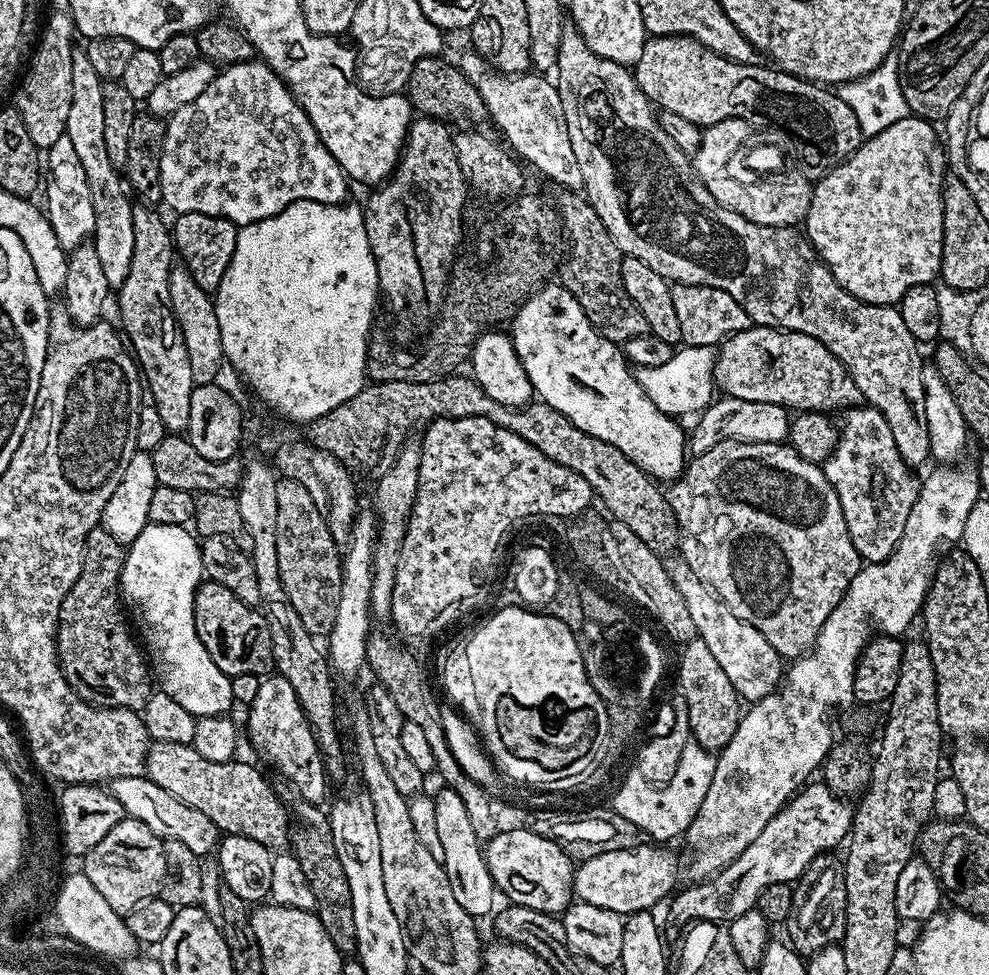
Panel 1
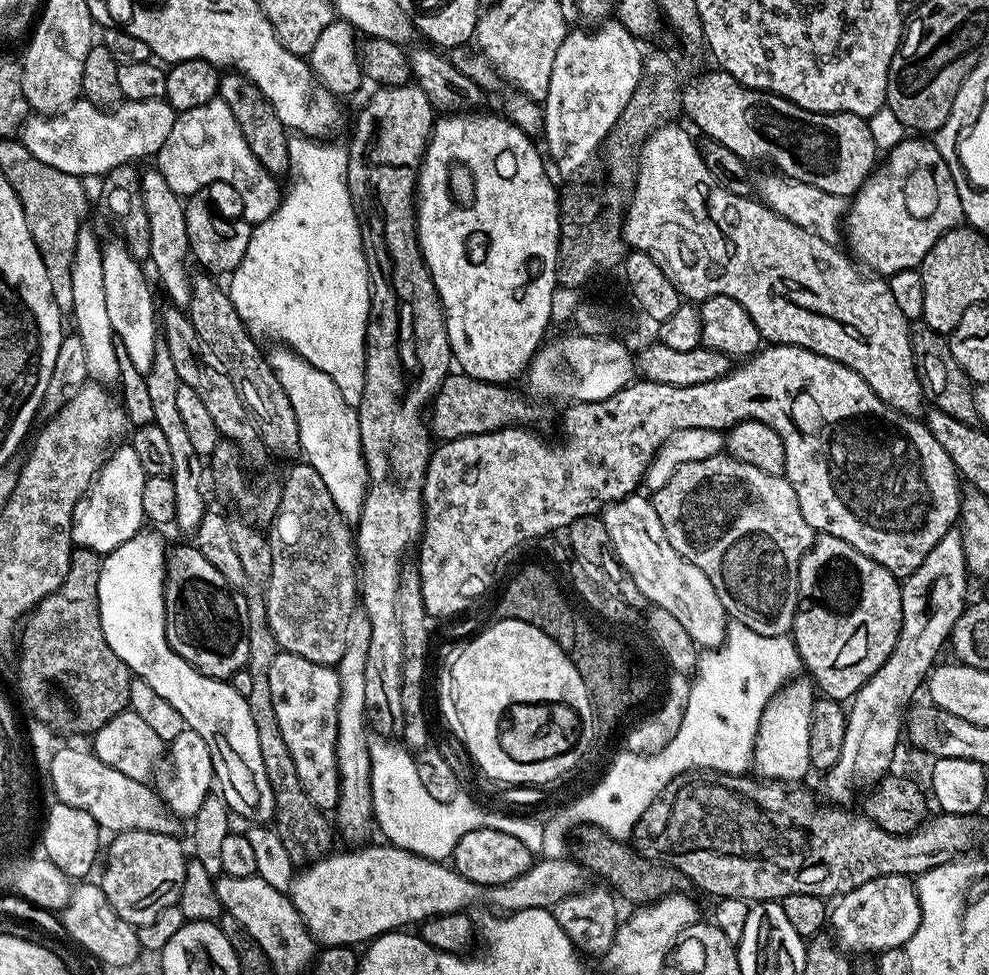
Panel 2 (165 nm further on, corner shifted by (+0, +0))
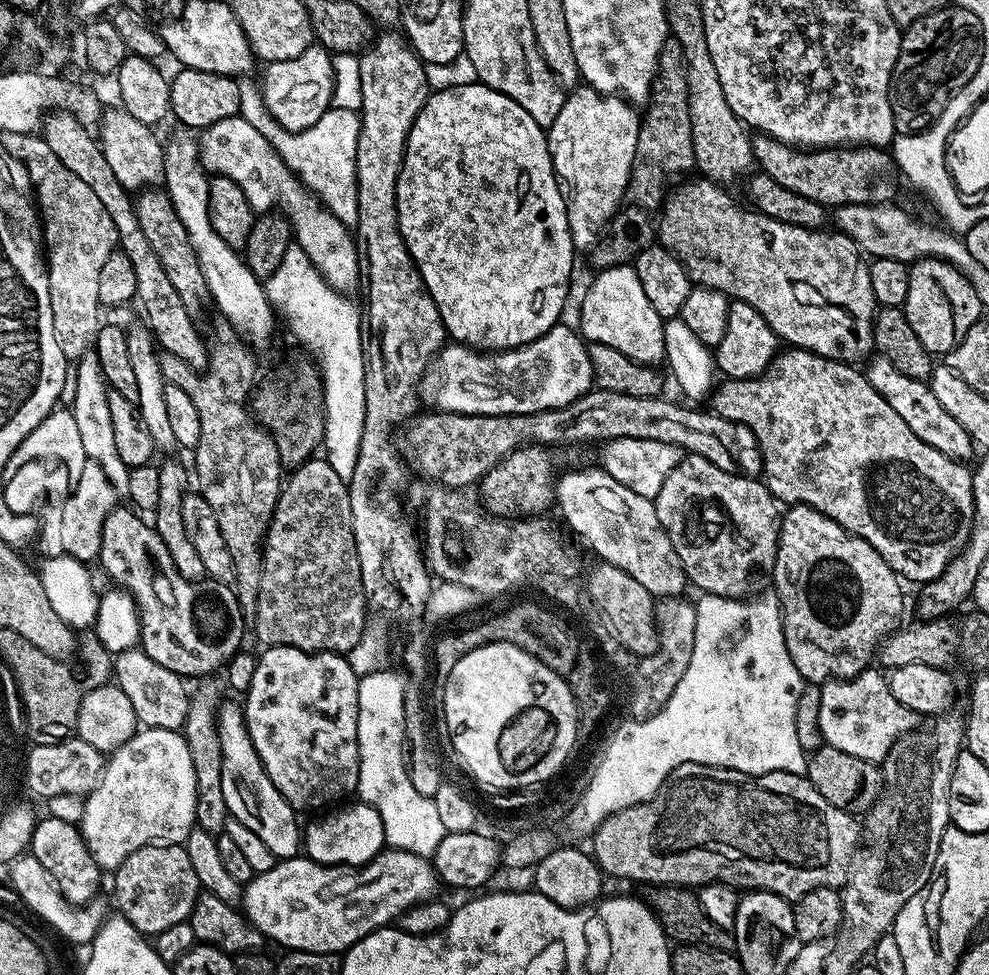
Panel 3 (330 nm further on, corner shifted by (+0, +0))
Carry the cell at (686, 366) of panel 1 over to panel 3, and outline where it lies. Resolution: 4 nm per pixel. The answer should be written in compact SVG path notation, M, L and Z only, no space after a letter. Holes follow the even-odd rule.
M557 322L550 331L542 334L534 342L524 344L521 348L507 348L504 352L482 352L475 348L465 348L463 344L455 342L449 343L440 349L439 357L429 364L424 371L424 376L420 380L419 393L425 405L430 405L433 409L442 412L460 412L462 415L524 415L536 411L550 411L551 408L564 407L568 403L574 402L580 396L589 392L593 387L592 363L588 357L588 347L582 339L581 334L575 328L568 328L564 324Z

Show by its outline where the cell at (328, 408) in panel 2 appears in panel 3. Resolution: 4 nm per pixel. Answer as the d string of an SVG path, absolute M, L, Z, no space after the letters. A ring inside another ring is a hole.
M180 130L164 144L164 178L163 187L172 199L172 208L182 220L186 234L190 238L190 246L194 246L194 254L202 266L202 276L206 278L206 286L211 303L229 320L231 331L239 334L253 349L264 348L272 340L276 332L274 309L264 292L261 277L255 276L243 255L231 248L222 238L218 238L214 228L210 226L210 210L208 209L209 173L200 164L200 149L195 135Z

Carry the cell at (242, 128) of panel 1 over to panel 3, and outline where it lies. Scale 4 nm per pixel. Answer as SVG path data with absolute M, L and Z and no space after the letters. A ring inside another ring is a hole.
M240 115L222 118L222 122L214 122L214 126L199 133L198 147L204 171L238 182L253 213L271 213L275 204L284 207L281 209L292 224L295 243L332 287L348 294L355 284L357 287L361 283L360 257L353 233L344 227L341 220L334 218L334 214L330 214L323 204L317 202L307 188L297 186L296 175L284 165L284 159L272 150L269 140L257 128L250 126L250 122L243 120Z

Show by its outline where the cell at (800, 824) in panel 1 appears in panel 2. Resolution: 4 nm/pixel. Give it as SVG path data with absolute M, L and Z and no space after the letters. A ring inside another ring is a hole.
M953 530L946 532L942 538L938 538L938 546L934 546L934 550L930 550L926 554L926 558L922 558L922 566L918 566L918 570L914 570L908 576L903 577L900 593L902 594L902 626L898 630L898 642L894 642L894 650L890 650L890 658L886 658L886 662L879 668L876 673L867 680L862 686L862 690L858 690L855 696L852 697L850 703L846 708L846 715L848 721L846 722L846 739L842 741L842 754L838 754L838 762L833 768L827 769L823 773L824 776L824 796L825 801L831 802L836 806L848 806L852 799L855 798L856 792L863 793L869 786L878 783L883 776L889 775L890 769L888 768L892 764L892 759L896 756L896 747L899 746L900 740L902 744L902 729L906 724L906 713L910 705L917 699L916 691L925 687L928 675L932 673L933 668L936 667L938 661L941 659L940 647L949 643L954 626L958 622L960 615L964 613L966 605L969 603L970 597L968 597L968 580L970 581L970 573L966 566L966 554L964 553L964 547L962 546L962 536L959 531Z

